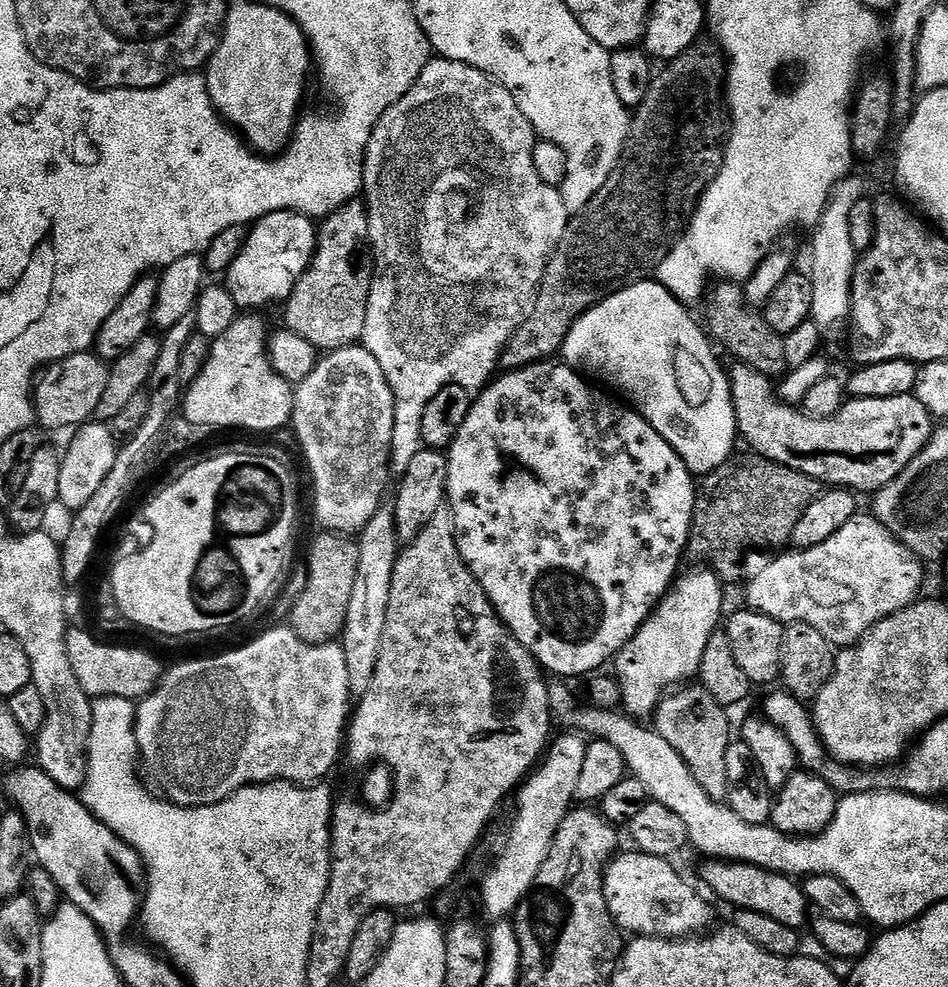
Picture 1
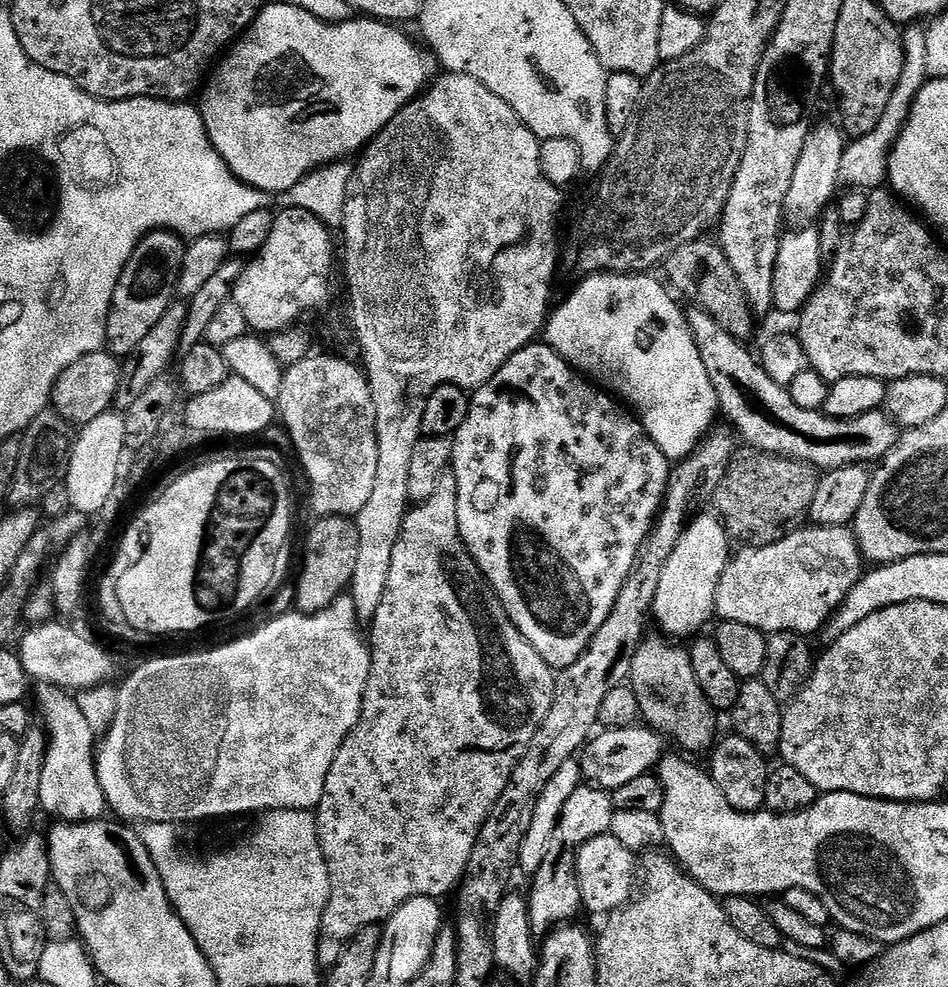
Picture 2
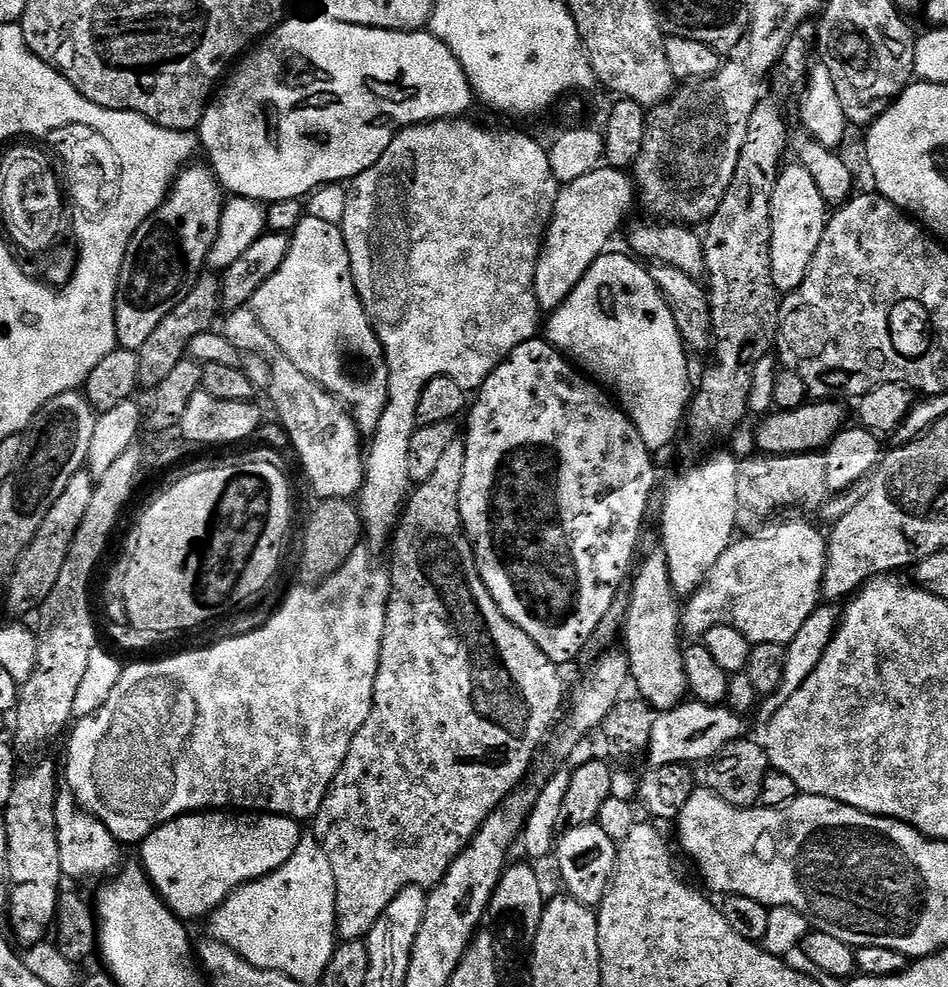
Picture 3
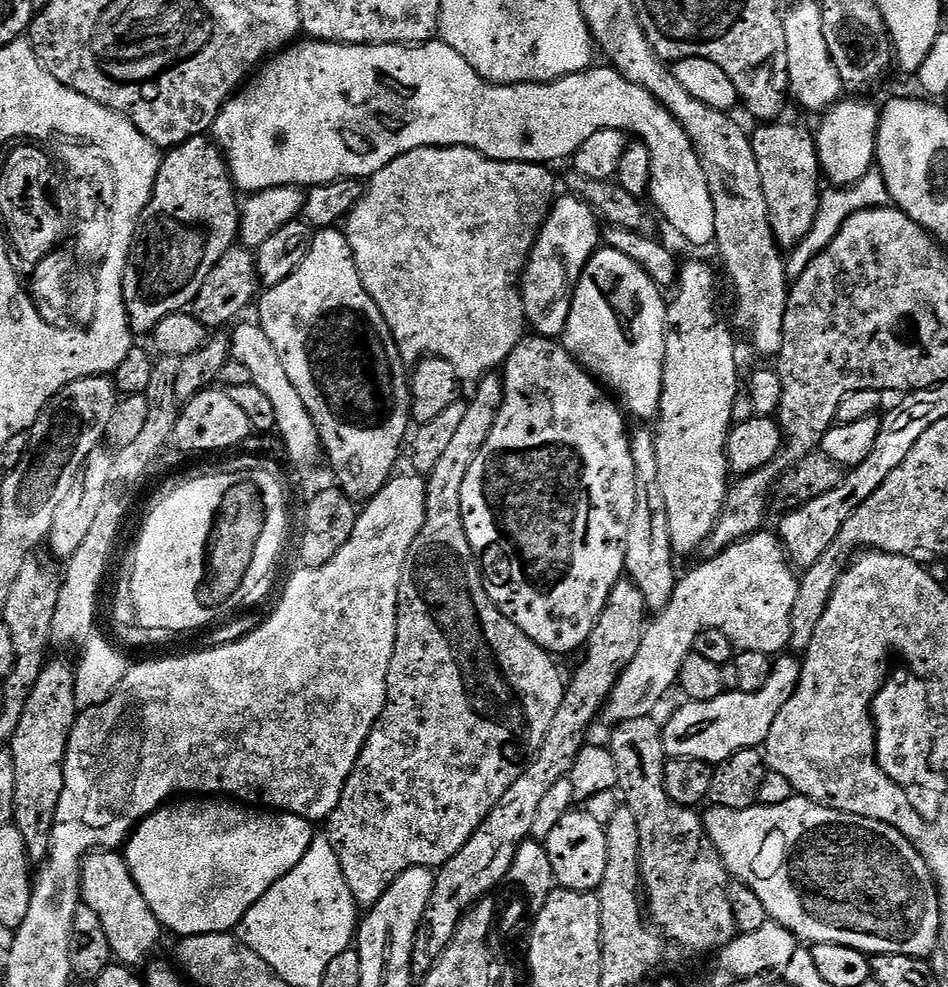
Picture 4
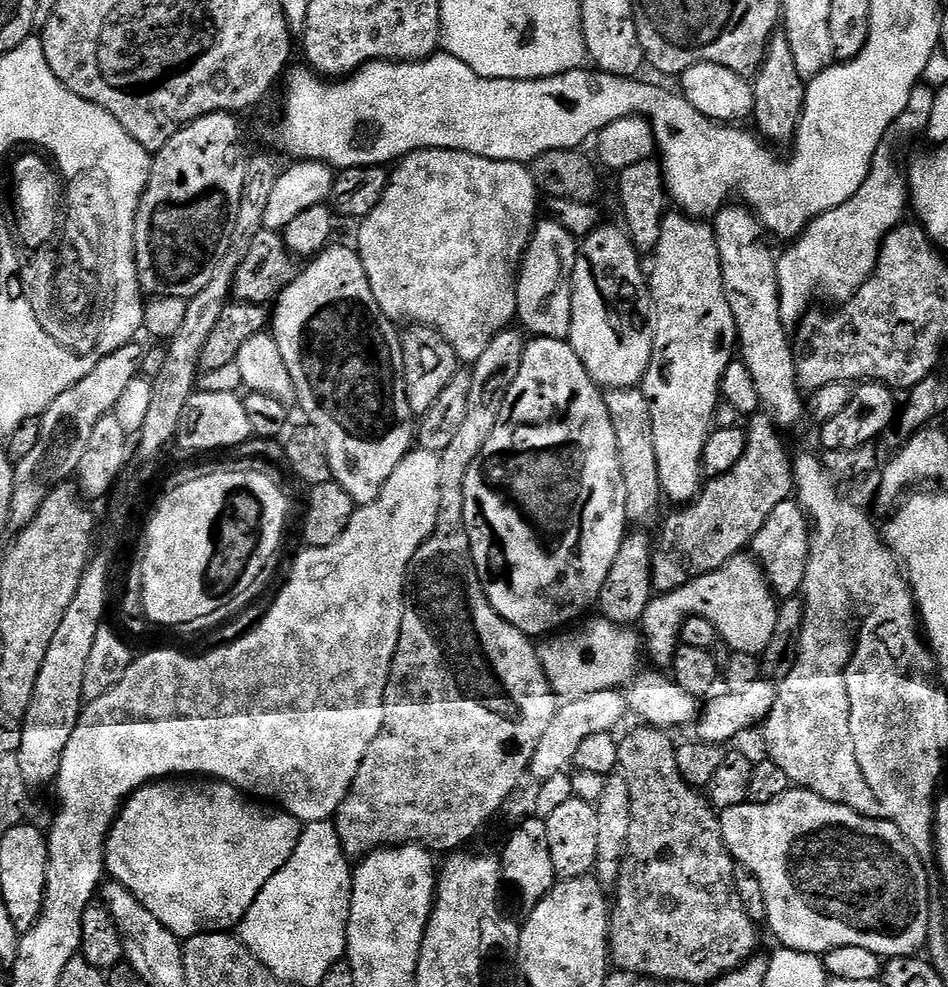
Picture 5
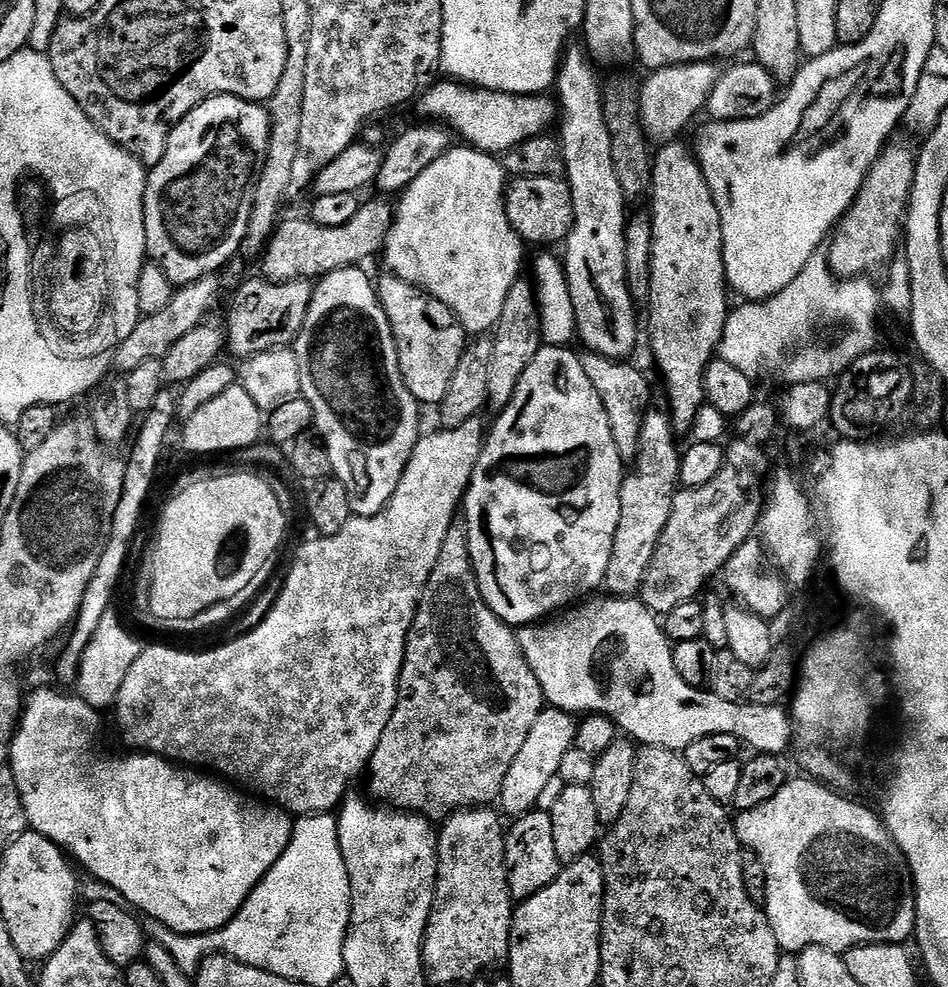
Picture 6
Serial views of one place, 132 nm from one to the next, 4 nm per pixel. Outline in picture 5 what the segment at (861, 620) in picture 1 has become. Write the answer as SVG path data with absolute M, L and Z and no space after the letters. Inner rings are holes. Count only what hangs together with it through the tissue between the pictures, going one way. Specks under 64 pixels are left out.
M751 555L735 556L718 570L695 576L686 586L673 592L653 595L642 621L642 648L656 664L671 665L672 655L680 644L680 627L692 616L714 622L716 635L729 644L732 652L759 657L770 646L776 629L777 597L768 584L763 568ZM620 690L595 692L586 696L577 696L561 703L554 714L554 722L542 734L538 742L538 750L534 750L534 758L530 769L531 779L543 782L554 778L554 774L565 771L571 765L574 754L578 754L578 746L591 738L593 734L615 733L616 727L624 720L624 715L629 715L630 704L625 693Z

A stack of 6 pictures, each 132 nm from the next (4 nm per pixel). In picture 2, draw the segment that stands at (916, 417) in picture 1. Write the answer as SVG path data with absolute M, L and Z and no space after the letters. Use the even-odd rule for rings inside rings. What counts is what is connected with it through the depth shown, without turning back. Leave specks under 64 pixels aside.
M695 306L687 309L688 329L694 338L694 346L698 346L698 355L706 365L706 374L710 374L710 382L714 385L714 394L718 394L719 411L729 425L738 433L739 439L749 444L749 449L766 452L770 456L782 456L785 460L801 460L811 464L817 470L831 470L845 468L851 464L865 466L875 465L884 459L898 439L898 425L883 411L867 412L853 420L835 420L832 416L825 416L823 411L802 409L794 404L789 389L785 385L774 382L770 374L760 365L755 355L748 353L748 344L735 340L710 314Z

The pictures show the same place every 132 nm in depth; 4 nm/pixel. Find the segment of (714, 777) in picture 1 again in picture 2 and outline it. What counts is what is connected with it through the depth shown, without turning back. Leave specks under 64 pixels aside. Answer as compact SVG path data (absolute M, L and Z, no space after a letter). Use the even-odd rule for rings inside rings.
M645 639L632 659L630 686L638 698L643 723L671 743L673 740L678 747L685 748L680 749L685 753L707 753L717 739L717 713L713 712L710 702L706 702L706 694L702 694L698 678L694 678L694 666L690 666L687 651L683 647L675 648L672 645L675 643L667 639L659 639Z

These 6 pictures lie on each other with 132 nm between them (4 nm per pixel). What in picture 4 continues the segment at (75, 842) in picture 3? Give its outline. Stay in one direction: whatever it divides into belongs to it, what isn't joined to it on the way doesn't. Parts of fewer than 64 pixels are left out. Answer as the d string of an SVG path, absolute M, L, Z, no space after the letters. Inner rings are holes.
M93 850L84 857L80 866L80 899L102 921L113 957L129 966L143 965L144 955L154 951L160 940L162 925L150 910L146 898L142 898L142 890L138 890L130 874L128 861L119 851Z

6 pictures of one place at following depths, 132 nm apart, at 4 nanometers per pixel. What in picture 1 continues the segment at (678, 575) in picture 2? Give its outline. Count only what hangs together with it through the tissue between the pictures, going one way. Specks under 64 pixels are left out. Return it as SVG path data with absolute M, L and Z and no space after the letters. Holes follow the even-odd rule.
M707 567L697 568L697 572L685 571L677 579L667 596L652 609L648 621L636 631L635 638L614 657L614 675L622 690L620 703L633 718L651 717L669 690L691 681L688 679L699 673L706 642L721 627L725 585Z

